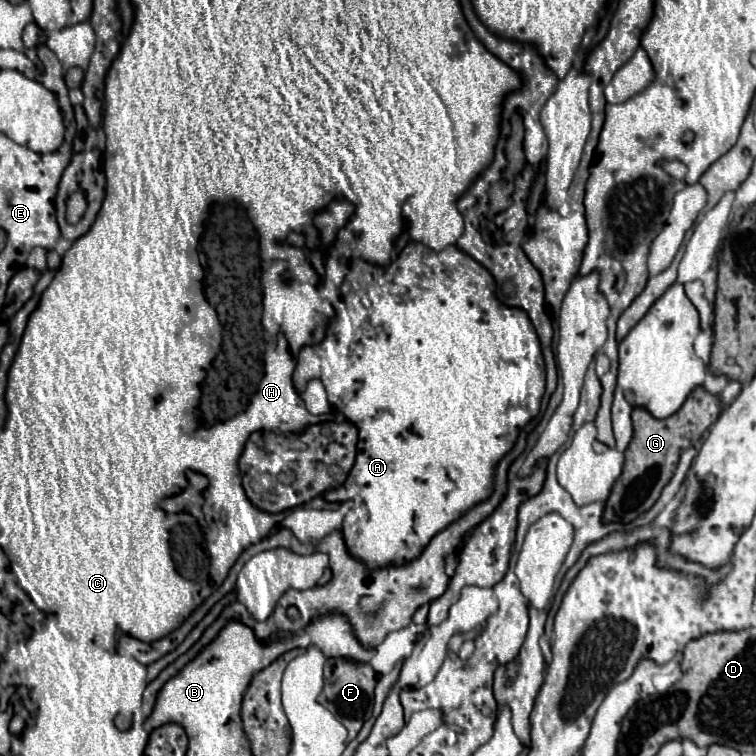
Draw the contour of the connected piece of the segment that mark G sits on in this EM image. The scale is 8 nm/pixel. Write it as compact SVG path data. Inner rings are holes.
M695 388L681 410L665 420L653 418L647 410L633 410L633 440L625 450L625 464L619 480L615 482L611 496L603 510L603 524L621 522L629 524L635 518L643 516L659 498L661 488L671 480L675 466L679 462L679 454L685 448L691 448L699 442L703 432L717 420L721 412L721 402L715 396L709 396L703 388Z

